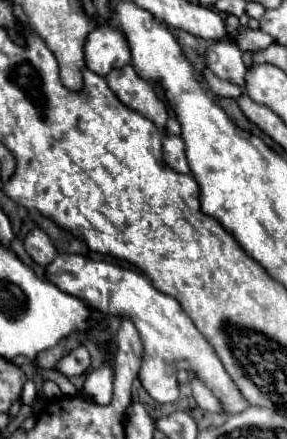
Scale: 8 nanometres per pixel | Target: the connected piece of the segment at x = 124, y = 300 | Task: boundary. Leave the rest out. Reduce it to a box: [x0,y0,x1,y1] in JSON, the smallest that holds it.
[44,255,248,413]

